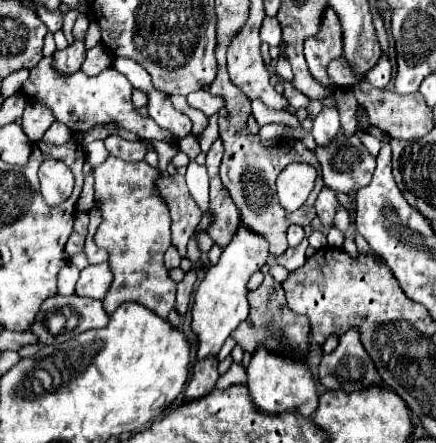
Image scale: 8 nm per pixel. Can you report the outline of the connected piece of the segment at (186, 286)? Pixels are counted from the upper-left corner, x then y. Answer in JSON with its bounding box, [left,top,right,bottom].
[175,270,195,316]

